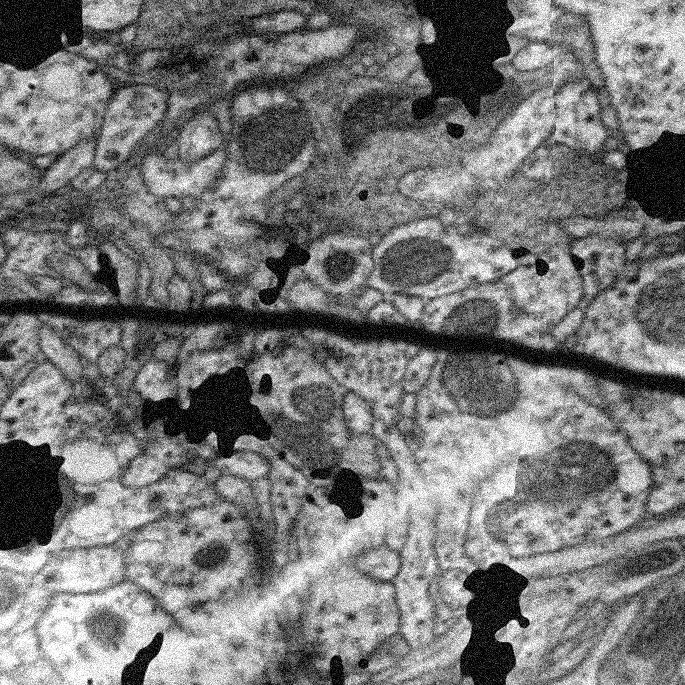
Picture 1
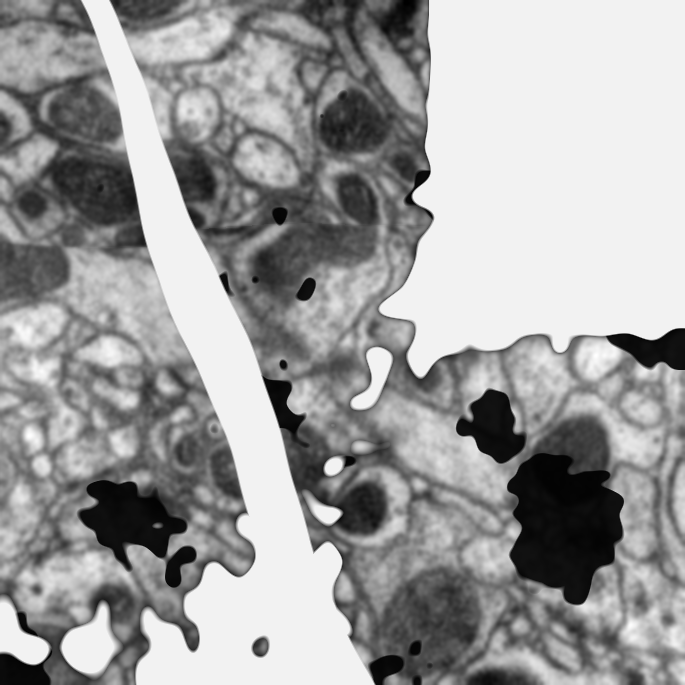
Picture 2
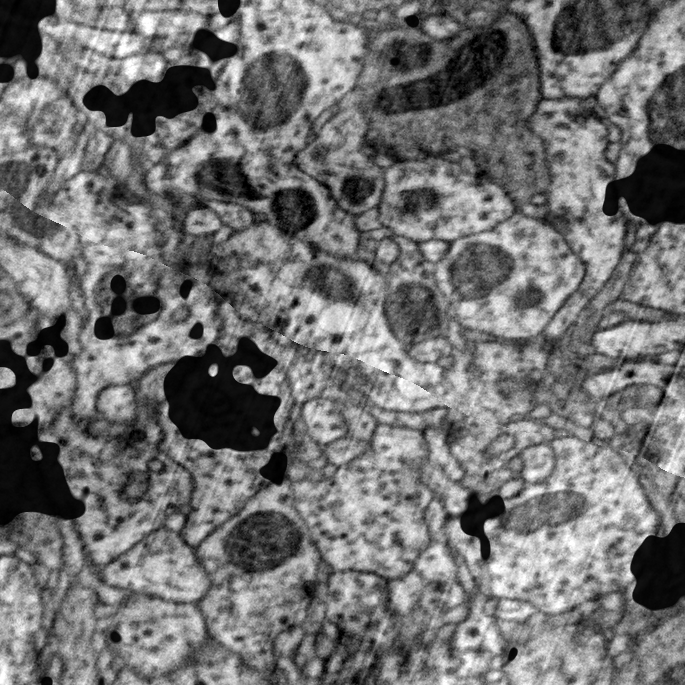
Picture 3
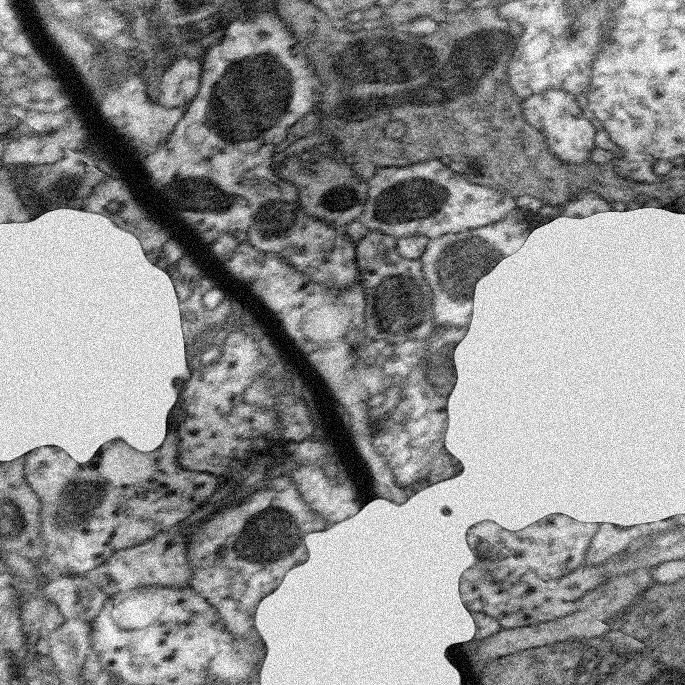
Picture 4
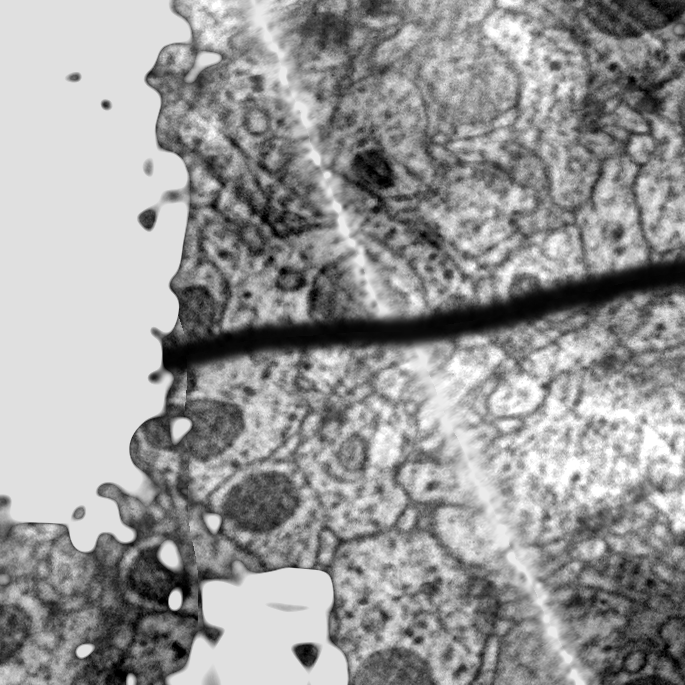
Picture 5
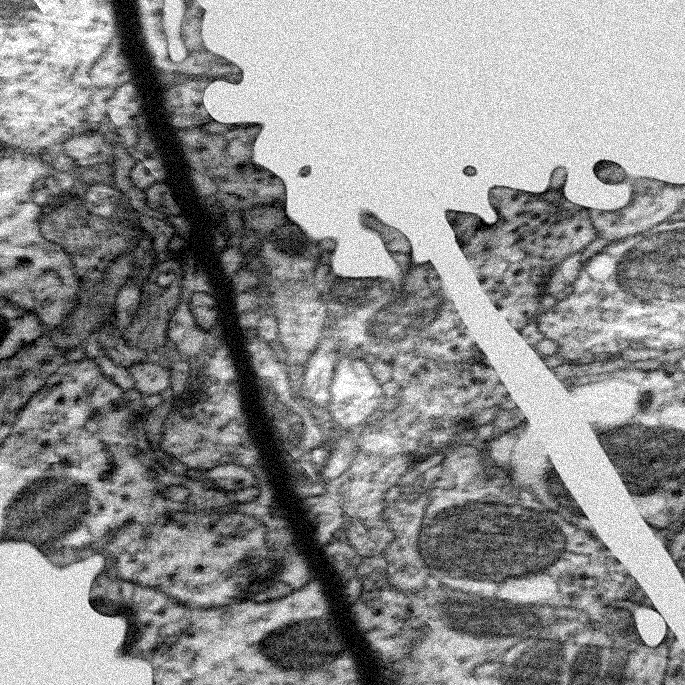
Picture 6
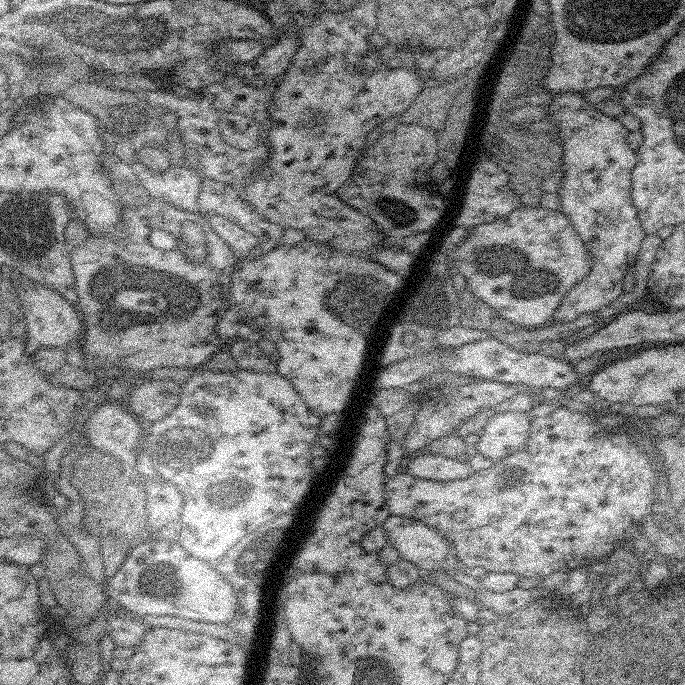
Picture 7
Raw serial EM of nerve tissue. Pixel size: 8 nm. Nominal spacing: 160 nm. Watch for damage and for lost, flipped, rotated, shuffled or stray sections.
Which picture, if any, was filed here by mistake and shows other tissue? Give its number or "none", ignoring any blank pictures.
2

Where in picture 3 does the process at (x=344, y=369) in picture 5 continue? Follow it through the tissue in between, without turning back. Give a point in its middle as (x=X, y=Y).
(x=324, y=420)

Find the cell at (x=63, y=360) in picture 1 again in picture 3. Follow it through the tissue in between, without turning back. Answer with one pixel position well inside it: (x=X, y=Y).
(x=118, y=403)

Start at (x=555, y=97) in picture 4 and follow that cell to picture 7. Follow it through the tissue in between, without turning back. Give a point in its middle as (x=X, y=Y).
(x=596, y=198)

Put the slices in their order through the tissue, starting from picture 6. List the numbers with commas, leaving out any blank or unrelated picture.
6, 1, 4, 3, 7, 5

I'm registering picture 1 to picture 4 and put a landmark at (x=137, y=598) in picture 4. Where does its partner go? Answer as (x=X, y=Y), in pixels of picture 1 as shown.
(x=99, y=602)

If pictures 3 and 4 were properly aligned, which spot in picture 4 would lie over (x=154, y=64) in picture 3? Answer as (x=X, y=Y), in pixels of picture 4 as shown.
(x=131, y=75)

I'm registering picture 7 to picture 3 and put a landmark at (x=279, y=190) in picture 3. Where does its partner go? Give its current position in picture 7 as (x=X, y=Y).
(x=315, y=218)

